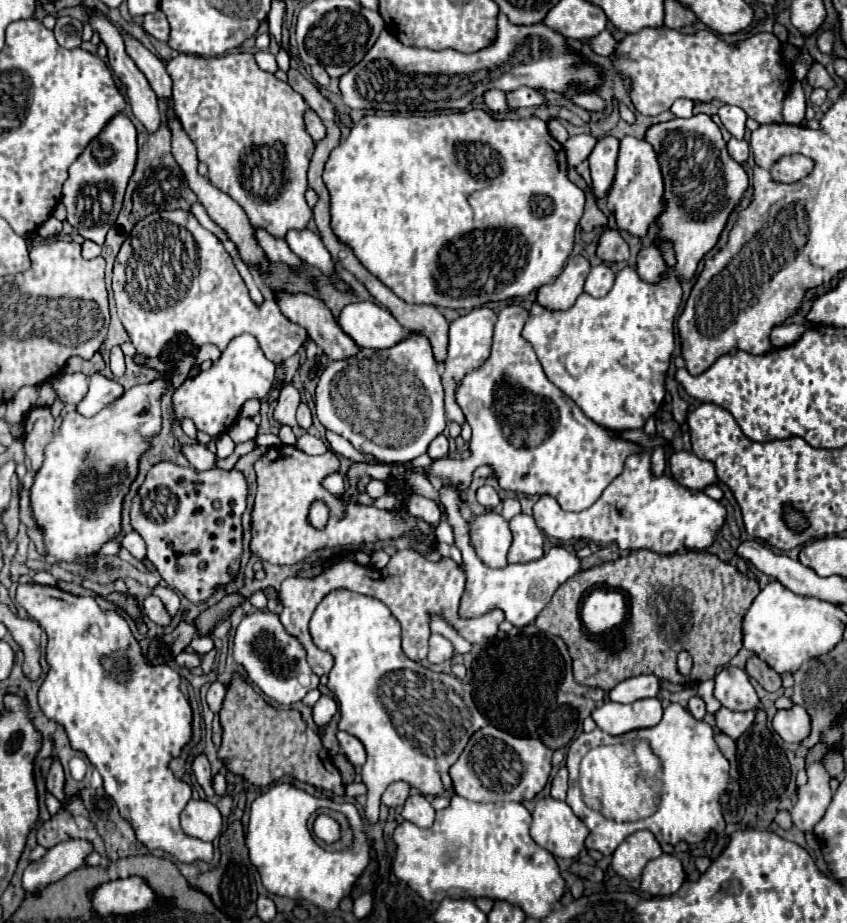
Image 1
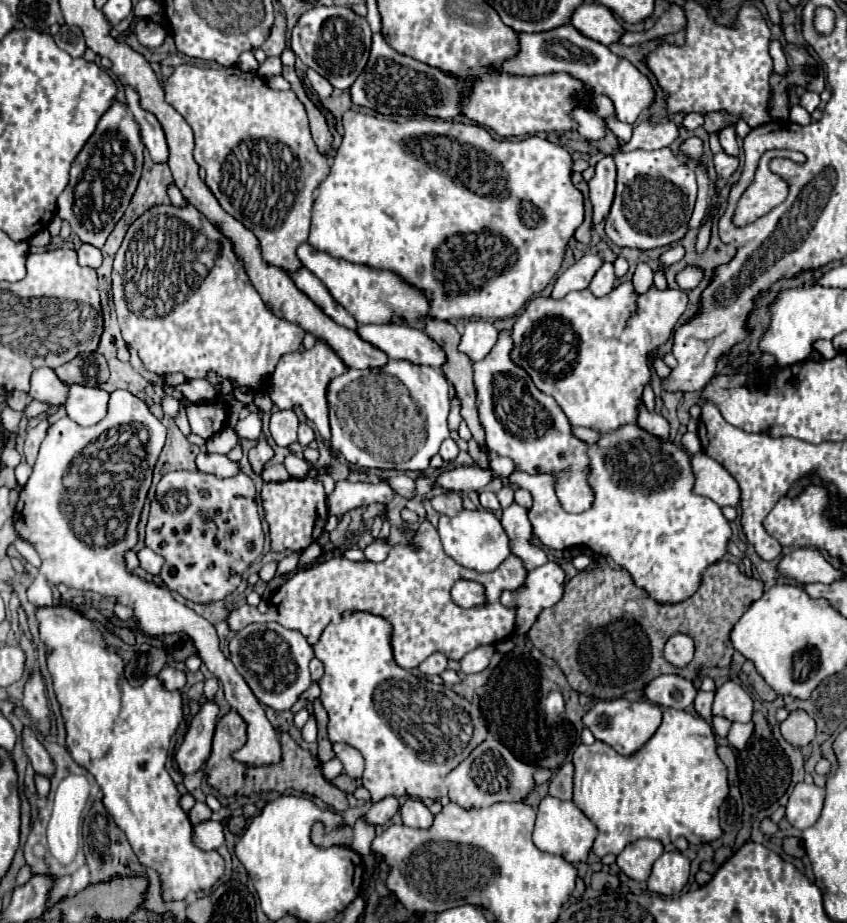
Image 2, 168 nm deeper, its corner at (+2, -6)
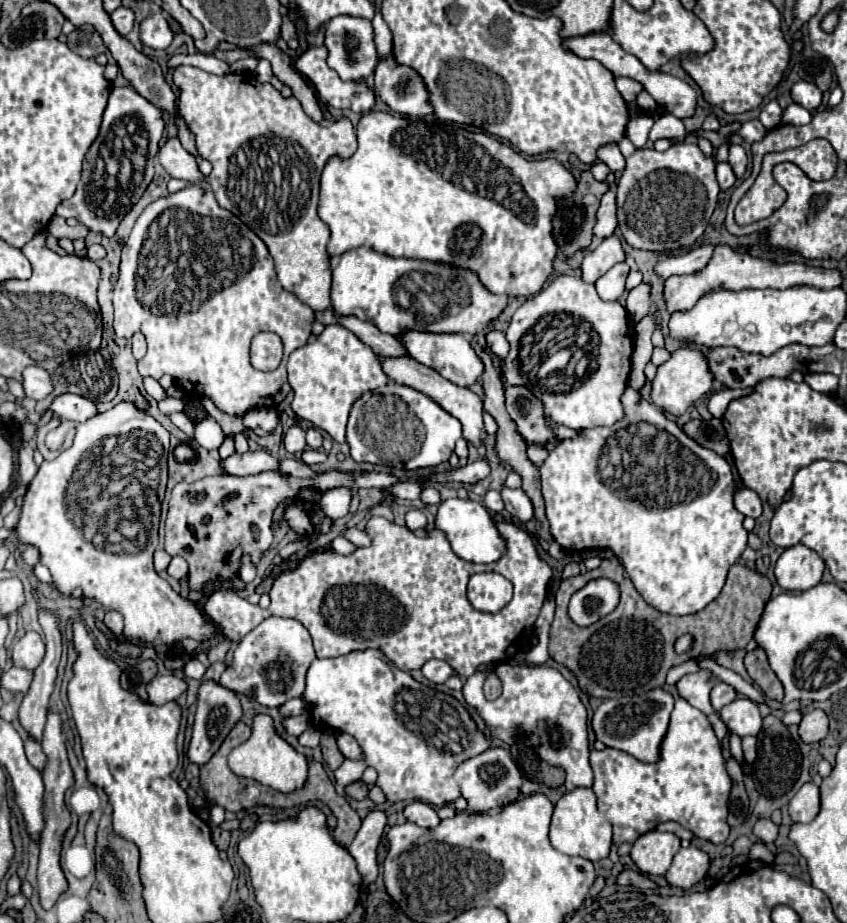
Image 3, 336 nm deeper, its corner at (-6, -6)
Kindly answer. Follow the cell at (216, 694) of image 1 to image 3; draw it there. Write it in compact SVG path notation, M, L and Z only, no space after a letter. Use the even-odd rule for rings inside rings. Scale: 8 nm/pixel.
M269 617L263 623L259 623L251 633L247 633L243 641L237 645L233 653L233 663L221 675L219 685L239 695L247 695L251 689L259 705L279 707L289 699L303 695L305 673L313 659L315 659L315 649L311 635L303 625L299 625L299 621ZM247 669L251 669L251 675L245 673ZM263 675L265 675L265 685L263 685Z

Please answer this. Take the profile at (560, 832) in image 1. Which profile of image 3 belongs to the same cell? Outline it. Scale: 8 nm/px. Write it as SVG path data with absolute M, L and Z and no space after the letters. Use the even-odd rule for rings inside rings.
M575 789L565 793L553 811L551 829L549 829L551 845L565 855L579 855L589 861L605 859L611 851L611 823L599 813L595 805L595 793L591 789Z

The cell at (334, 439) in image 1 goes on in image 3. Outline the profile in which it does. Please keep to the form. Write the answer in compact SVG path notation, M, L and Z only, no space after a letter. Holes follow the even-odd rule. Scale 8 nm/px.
M327 325L325 331L305 347L295 349L287 361L289 385L293 389L291 407L297 417L325 429L337 443L345 441L345 425L351 403L365 391L373 391L389 381L381 371L377 355L341 325Z

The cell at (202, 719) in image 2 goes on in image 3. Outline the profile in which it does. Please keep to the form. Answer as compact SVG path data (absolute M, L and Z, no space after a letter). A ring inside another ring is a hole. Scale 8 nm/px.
M205 681L201 685L199 697L197 697L197 713L195 713L195 723L193 723L193 737L191 737L189 751L187 751L189 761L195 763L197 767L205 765L215 755L215 751L221 747L223 739L229 735L229 731L239 721L239 717L241 717L241 703L239 703L237 695L233 691L221 687L219 683Z

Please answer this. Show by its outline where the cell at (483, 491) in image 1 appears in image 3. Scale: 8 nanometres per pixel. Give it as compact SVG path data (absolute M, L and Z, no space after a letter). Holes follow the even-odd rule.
M487 491L487 495L483 499L485 499L485 507L489 511L495 511L495 513L503 511L503 499L501 499L499 491Z

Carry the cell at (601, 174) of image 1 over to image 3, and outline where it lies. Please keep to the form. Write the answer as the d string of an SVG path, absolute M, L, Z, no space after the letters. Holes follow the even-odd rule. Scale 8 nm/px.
M611 187L601 199L601 207L597 211L597 225L593 233L605 239L613 235L615 227L617 227L617 203L615 203L615 187Z

